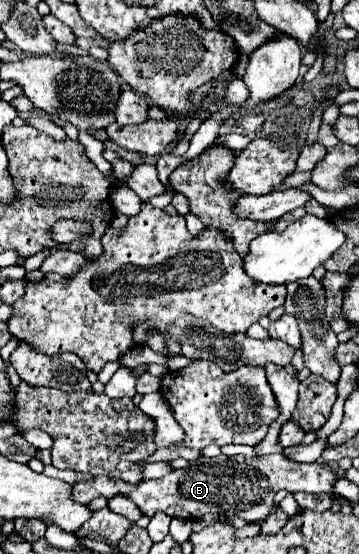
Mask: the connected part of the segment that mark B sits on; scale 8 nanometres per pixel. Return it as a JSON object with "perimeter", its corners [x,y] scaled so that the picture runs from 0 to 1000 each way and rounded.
{"perimeter":[[[744,819],[721,827],[682,827],[677,823],[604,823],[526,834],[526,841],[504,848],[482,848],[443,866],[398,866],[382,881],[348,874],[343,866],[315,866],[309,859],[259,859],[253,866],[220,866],[203,877],[209,903],[226,910],[248,910],[270,895],[315,899],[320,892],[359,895],[398,928],[415,935],[432,924],[460,924],[471,931],[499,931],[521,939],[543,939],[571,931],[577,924],[610,931],[666,931],[688,942],[733,942],[760,921],[760,895],[772,884],[805,888],[872,888],[872,892],[922,892],[944,856],[911,848],[905,841],[838,838],[805,830],[788,819]]]}

